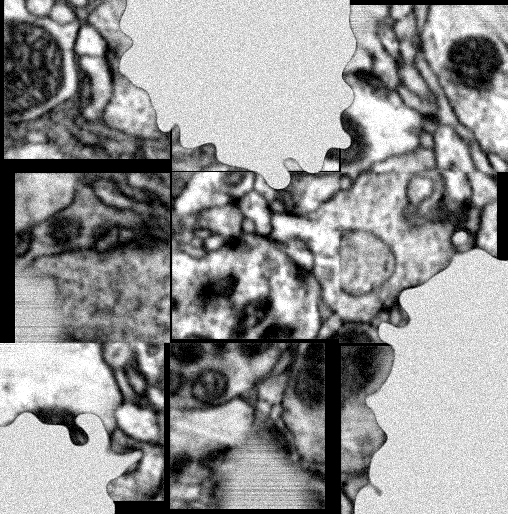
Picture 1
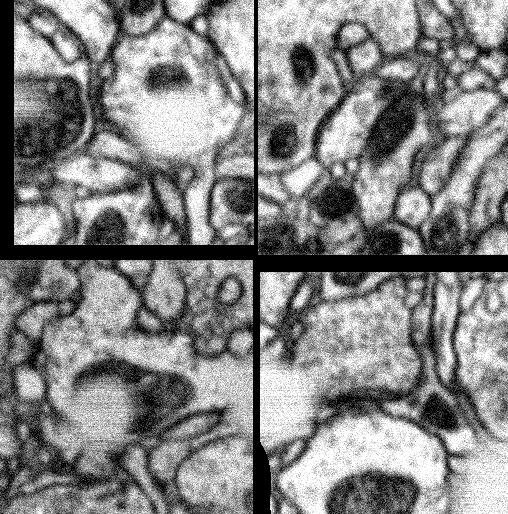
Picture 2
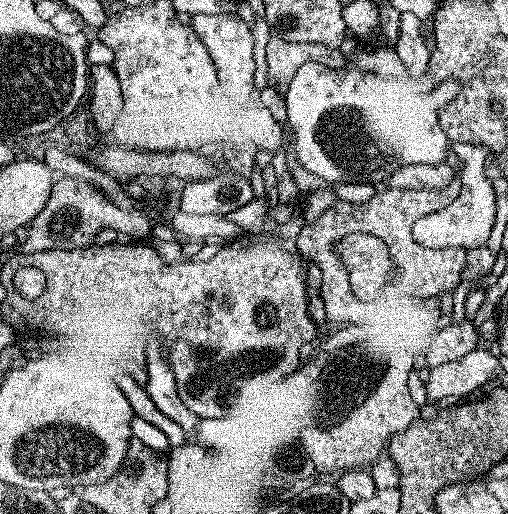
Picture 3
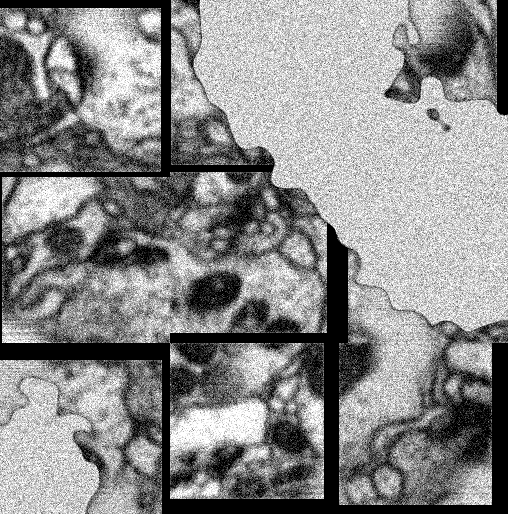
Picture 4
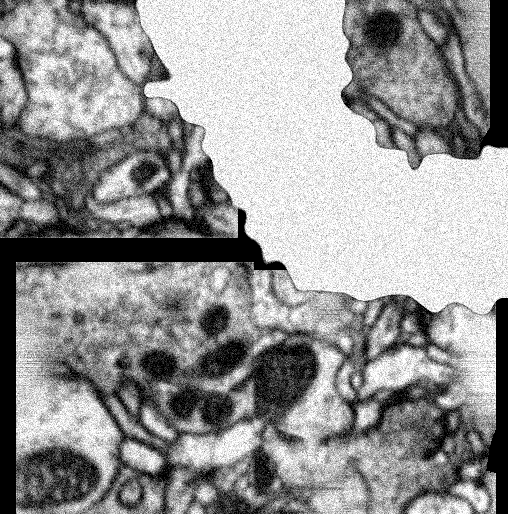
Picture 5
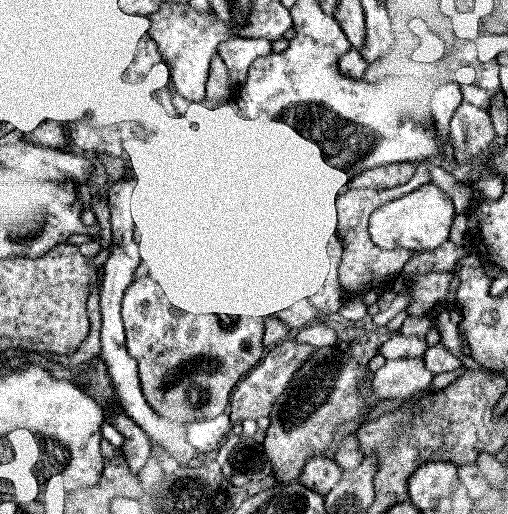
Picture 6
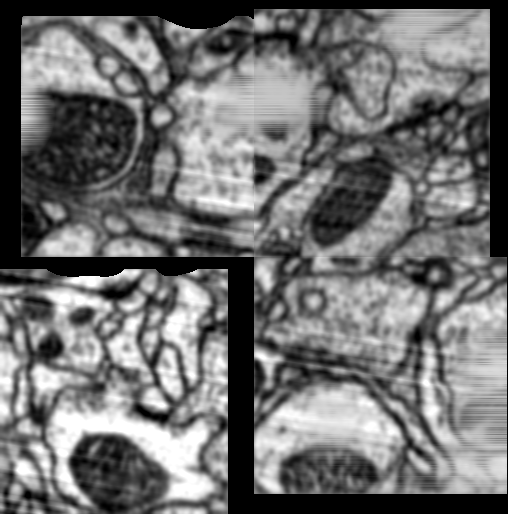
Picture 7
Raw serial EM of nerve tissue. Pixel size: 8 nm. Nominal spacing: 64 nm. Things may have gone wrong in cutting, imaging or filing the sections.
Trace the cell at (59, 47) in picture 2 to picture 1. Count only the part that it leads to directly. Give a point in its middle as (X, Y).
(62, 13)

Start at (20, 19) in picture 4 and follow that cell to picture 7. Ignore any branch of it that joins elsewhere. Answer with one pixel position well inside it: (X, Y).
(109, 66)

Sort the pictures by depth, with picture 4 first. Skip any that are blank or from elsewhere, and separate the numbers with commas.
4, 1, 5, 3, 7, 6, 2

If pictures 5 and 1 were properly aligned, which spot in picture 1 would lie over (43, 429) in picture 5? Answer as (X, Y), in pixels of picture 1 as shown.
(44, 391)

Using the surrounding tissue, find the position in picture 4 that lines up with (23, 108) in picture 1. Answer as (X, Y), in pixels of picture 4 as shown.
(26, 136)

